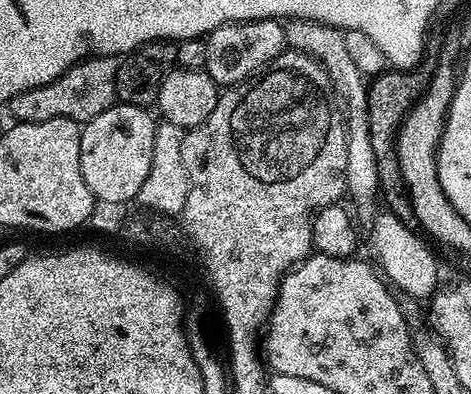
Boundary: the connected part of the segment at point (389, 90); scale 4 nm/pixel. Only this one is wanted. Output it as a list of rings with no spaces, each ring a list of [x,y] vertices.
[[[433,54],[422,56],[416,68],[408,70],[388,70],[381,72],[377,77],[368,81],[369,93],[367,94],[367,123],[371,134],[372,149],[378,160],[378,184],[380,199],[385,199],[384,207],[403,222],[403,226],[417,228],[415,210],[411,206],[411,198],[407,186],[403,182],[403,170],[399,166],[397,157],[397,132],[414,104],[424,95],[429,85],[429,80],[436,70],[438,57]]]

